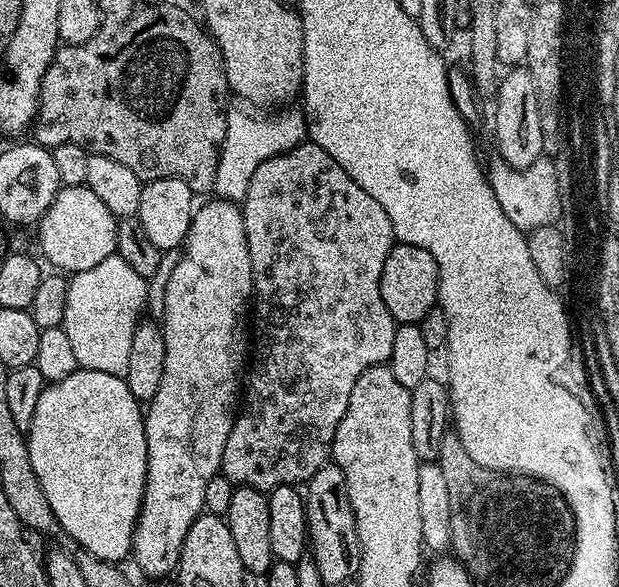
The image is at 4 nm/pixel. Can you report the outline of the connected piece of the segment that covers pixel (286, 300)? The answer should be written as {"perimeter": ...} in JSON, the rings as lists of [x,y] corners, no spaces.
{"perimeter":[[[302,142],[291,150],[279,154],[275,158],[267,158],[251,174],[251,182],[247,186],[247,194],[240,205],[243,226],[247,234],[247,250],[251,254],[251,274],[253,275],[253,294],[251,297],[251,320],[257,323],[257,341],[251,344],[251,360],[247,379],[243,384],[243,403],[231,426],[231,434],[227,434],[227,446],[223,446],[220,475],[225,476],[234,486],[254,488],[266,494],[273,489],[292,484],[304,485],[324,464],[330,463],[333,450],[335,430],[339,430],[339,422],[343,414],[347,414],[347,402],[351,402],[351,390],[355,390],[355,382],[359,382],[359,374],[376,364],[388,365],[391,358],[391,346],[395,343],[397,321],[391,310],[387,310],[387,302],[383,302],[381,293],[381,275],[383,262],[387,262],[387,254],[393,249],[395,237],[391,218],[387,218],[387,210],[367,194],[353,179],[323,150],[318,144]]]}

